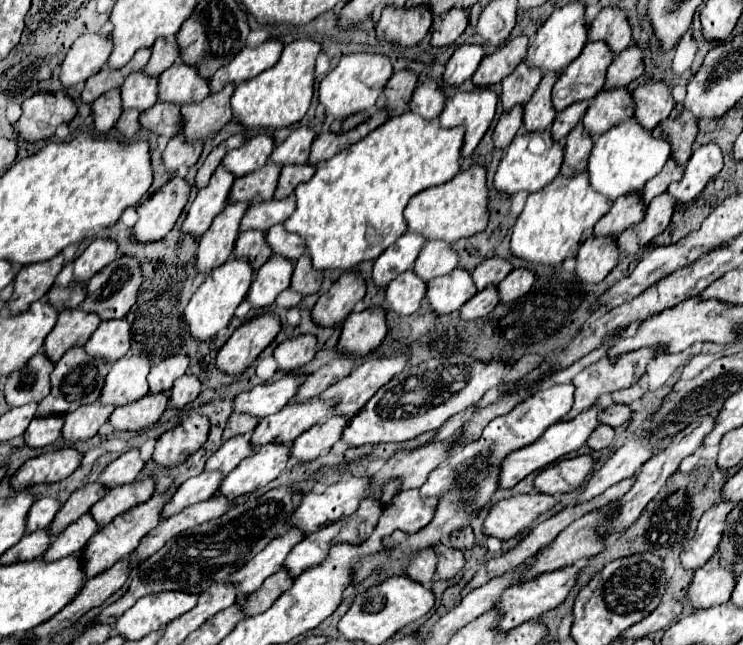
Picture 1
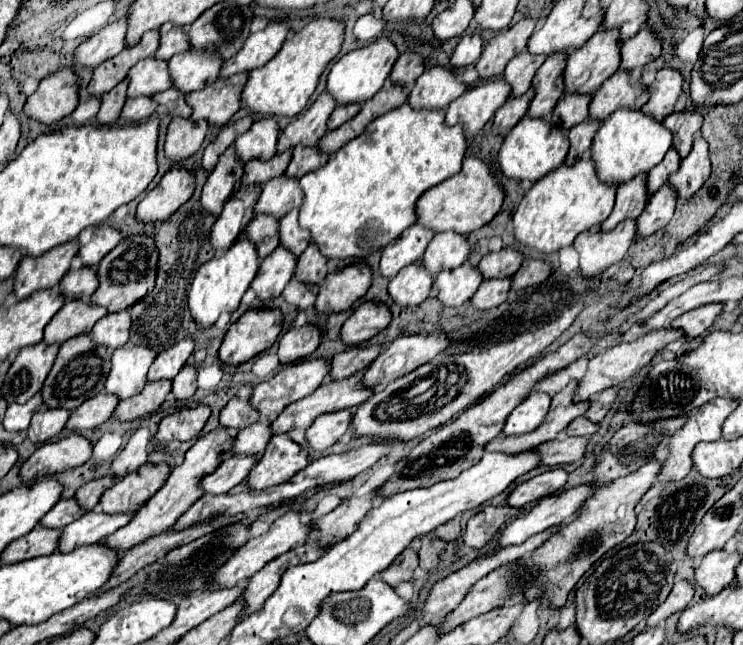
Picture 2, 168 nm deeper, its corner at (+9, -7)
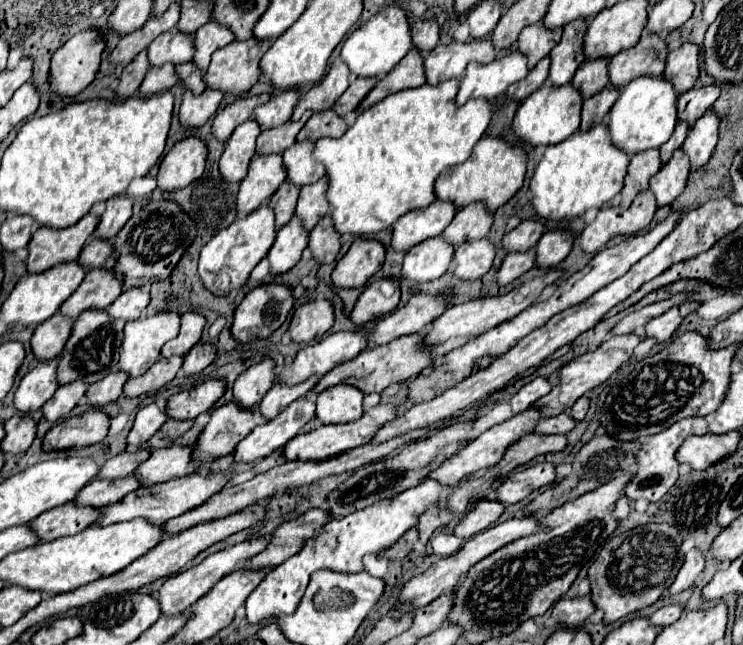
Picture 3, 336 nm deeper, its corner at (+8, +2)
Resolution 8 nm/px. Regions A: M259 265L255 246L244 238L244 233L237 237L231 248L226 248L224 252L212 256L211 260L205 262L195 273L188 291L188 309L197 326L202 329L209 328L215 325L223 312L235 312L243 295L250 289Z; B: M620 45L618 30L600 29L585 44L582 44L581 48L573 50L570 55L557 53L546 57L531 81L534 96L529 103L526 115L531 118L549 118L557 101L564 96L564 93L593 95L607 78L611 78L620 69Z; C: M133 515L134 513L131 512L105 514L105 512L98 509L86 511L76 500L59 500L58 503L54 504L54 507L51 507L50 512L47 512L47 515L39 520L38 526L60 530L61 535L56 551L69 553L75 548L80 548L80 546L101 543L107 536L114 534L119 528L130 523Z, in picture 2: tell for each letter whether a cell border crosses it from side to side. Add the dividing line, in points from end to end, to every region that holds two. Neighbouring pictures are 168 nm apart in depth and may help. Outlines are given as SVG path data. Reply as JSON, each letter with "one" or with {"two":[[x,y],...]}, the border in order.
{"A":"one","B":{"two":[[568,55],[561,75],[564,92]]},"C":{"two":[[86,511],[71,523],[59,529]]}}

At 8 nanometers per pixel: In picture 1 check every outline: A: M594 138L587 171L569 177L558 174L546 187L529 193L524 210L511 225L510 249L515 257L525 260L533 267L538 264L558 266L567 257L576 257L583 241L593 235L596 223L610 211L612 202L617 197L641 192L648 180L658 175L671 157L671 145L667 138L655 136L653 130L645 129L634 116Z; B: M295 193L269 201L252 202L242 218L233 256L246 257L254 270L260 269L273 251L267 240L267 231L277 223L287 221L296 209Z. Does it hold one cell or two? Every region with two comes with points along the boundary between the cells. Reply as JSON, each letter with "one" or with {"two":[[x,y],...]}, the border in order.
{"A":{"two":[[587,171],[589,184],[611,202]]},"B":{"two":[[239,232],[245,229],[262,229],[266,232]]}}

